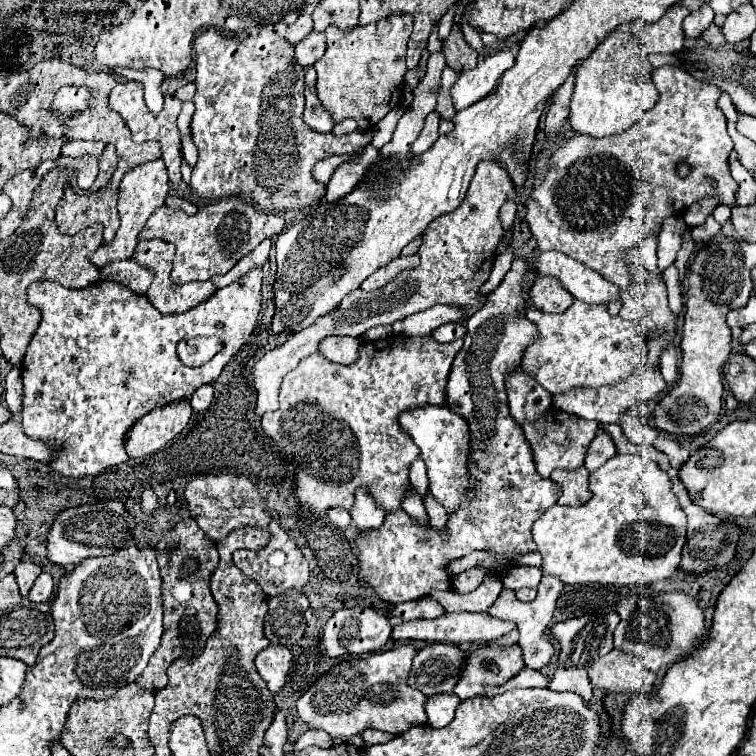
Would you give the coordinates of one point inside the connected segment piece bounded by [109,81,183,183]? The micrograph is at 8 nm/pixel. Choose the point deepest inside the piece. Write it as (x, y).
(128, 97)

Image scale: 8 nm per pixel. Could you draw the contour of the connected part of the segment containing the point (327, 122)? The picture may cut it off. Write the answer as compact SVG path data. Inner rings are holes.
M307 67L305 73L305 123L313 129L313 131L321 131L321 133L330 133L335 125L335 121L331 119L331 115L325 111L325 107L319 103L317 95L315 95L315 69Z

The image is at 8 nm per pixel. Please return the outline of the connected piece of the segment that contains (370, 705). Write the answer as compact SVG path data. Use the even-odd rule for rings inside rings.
M397 645L383 653L347 659L333 665L297 701L299 717L311 729L323 729L331 735L331 739L343 741L363 733L365 729L379 729L399 735L415 725L425 725L425 697L407 685L407 671L415 653L413 645Z

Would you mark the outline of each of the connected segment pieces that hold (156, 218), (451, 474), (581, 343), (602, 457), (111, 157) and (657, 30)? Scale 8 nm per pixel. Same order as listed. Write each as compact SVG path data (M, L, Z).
M225 197L211 201L195 215L187 215L173 207L159 207L139 233L139 239L163 239L177 247L171 281L183 285L189 281L209 281L213 275L225 275L243 255L253 251L263 239L277 237L285 227L281 213L263 211L243 197Z
M423 405L409 409L403 415L399 415L399 425L421 449L421 459L427 465L431 493L447 509L447 513L455 511L457 503L461 503L461 499L469 495L467 489L469 425L465 423L465 419L461 419L461 415L453 415L453 411L439 405Z
M573 301L563 313L543 313L533 307L525 315L537 327L537 339L525 349L523 369L535 375L539 385L551 395L573 387L601 387L617 383L633 373L647 355L647 329L637 321L613 317L607 305Z
M601 431L597 433L597 437L593 439L593 443L589 445L589 451L587 451L587 457L585 457L585 467L589 471L595 471L597 467L601 467L607 459L611 459L615 455L615 445L611 441L611 437Z
M107 145L103 149L103 155L99 157L99 167L103 171L103 177L111 177L113 171L115 171L115 165L117 165L117 153L115 153L115 147L113 145Z
M683 1L671 5L667 13L655 21L655 23L643 23L633 21L631 33L637 39L639 47L643 47L647 53L677 53L683 47L683 19L693 11L695 7L685 5Z

